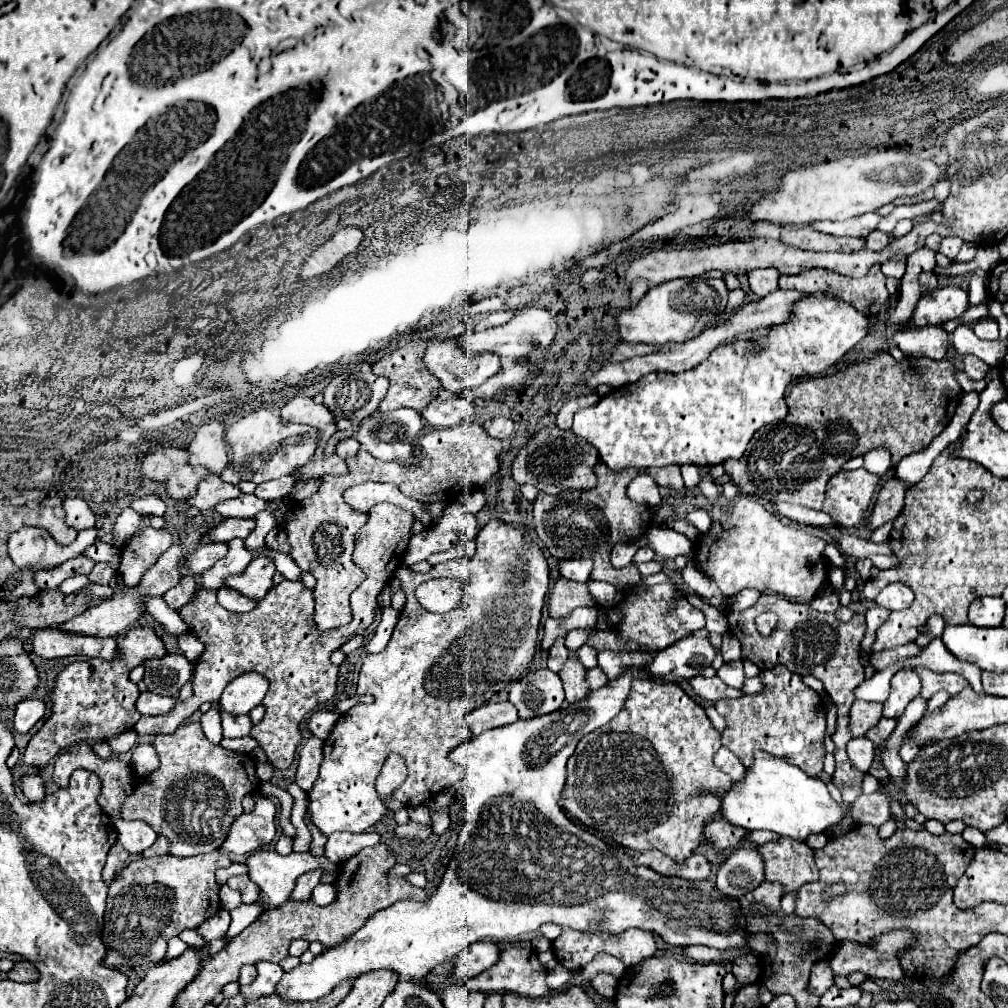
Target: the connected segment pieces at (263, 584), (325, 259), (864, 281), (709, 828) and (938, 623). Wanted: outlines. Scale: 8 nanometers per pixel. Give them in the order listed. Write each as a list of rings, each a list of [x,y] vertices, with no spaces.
[[[259,556],[259,558],[253,558],[253,562],[247,566],[247,570],[243,574],[227,578],[225,586],[241,592],[243,596],[249,596],[249,598],[257,598],[259,600],[273,586],[275,572],[277,570],[275,570],[273,558]]]
[[[343,228],[339,230],[331,240],[327,240],[323,246],[319,246],[303,264],[299,278],[309,280],[313,276],[321,276],[329,270],[333,270],[347,254],[355,252],[357,246],[363,240],[361,228]]]
[[[873,264],[869,268],[869,272],[863,278],[851,278],[851,276],[843,276],[837,274],[833,270],[825,270],[825,268],[813,268],[813,270],[805,270],[799,272],[795,276],[779,276],[779,288],[781,290],[801,290],[805,294],[815,294],[815,292],[823,292],[823,294],[831,294],[835,298],[843,298],[845,302],[853,304],[859,312],[863,312],[865,316],[875,316],[879,312],[879,306],[883,302],[887,302],[889,294],[885,288],[885,276],[881,272],[881,264]]]
[[[711,820],[707,826],[705,826],[705,838],[715,846],[715,848],[721,848],[721,850],[731,850],[735,848],[741,838],[745,836],[745,828],[737,828],[733,824],[729,824],[727,820]]]
[[[933,614],[927,622],[925,622],[925,630],[919,632],[919,638],[915,640],[919,646],[927,646],[933,638],[939,638],[943,634],[945,628],[945,620],[939,614]]]

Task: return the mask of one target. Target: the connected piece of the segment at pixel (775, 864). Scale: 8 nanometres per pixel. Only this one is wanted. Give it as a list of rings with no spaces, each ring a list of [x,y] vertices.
[[[781,836],[779,840],[759,846],[757,852],[765,862],[765,880],[779,882],[785,894],[819,878],[813,850],[805,842]]]

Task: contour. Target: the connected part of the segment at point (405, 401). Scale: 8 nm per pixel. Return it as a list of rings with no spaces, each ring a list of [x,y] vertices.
[[[425,340],[407,342],[403,348],[393,350],[391,354],[383,356],[379,362],[373,364],[373,372],[379,374],[379,376],[385,376],[389,380],[389,392],[379,404],[381,412],[391,412],[391,410],[397,410],[397,408],[421,410],[421,408],[425,408],[429,402],[433,402],[437,398],[437,392],[439,392],[441,384],[423,364],[425,346],[427,346]]]

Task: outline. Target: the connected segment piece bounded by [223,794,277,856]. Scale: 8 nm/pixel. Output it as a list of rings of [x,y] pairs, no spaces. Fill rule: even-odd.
[[[257,794],[257,806],[249,814],[241,814],[229,832],[229,838],[223,844],[223,850],[229,854],[249,854],[275,838],[275,804]]]

